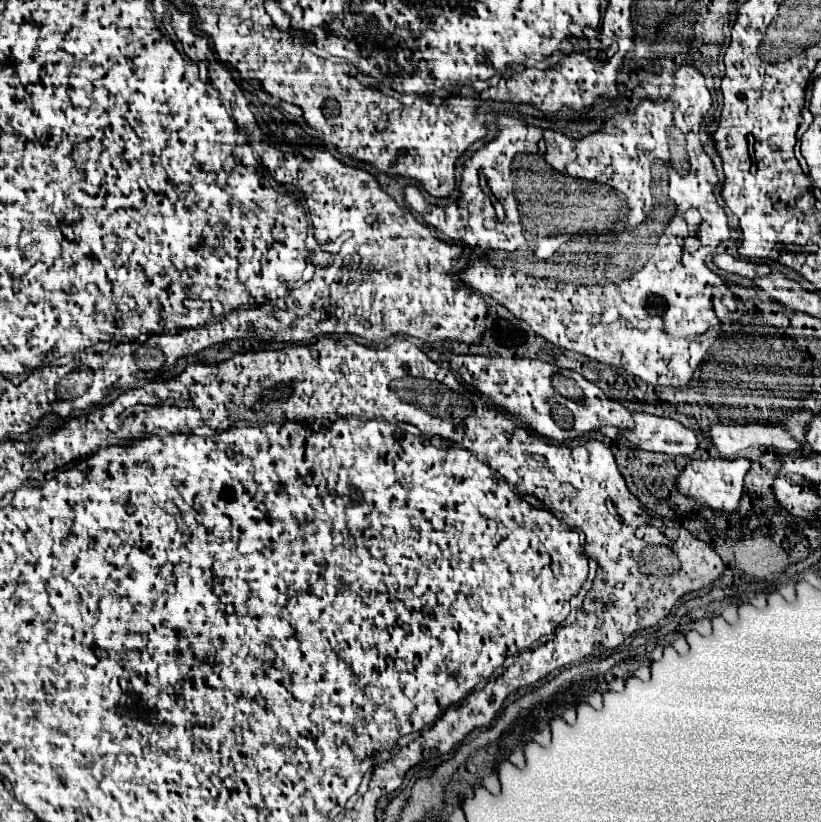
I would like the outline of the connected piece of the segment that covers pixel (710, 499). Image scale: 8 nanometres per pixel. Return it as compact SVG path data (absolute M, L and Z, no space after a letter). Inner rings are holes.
M695 459L689 461L679 473L675 487L681 495L695 503L721 513L735 513L743 493L743 477L749 471L749 459Z

